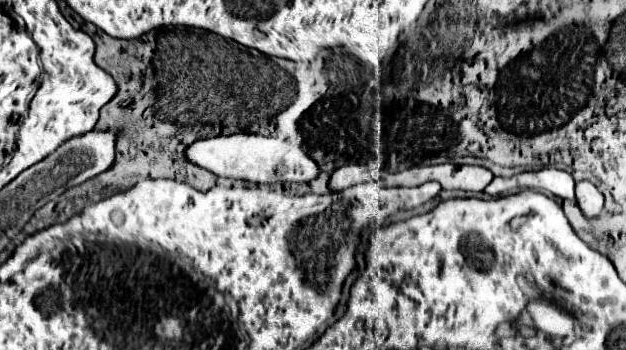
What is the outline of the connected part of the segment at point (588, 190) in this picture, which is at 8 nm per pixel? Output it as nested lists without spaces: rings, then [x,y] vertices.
[[[579,181],[575,185],[575,195],[577,195],[577,203],[587,219],[595,219],[603,213],[603,209],[605,209],[603,193],[593,183]]]

